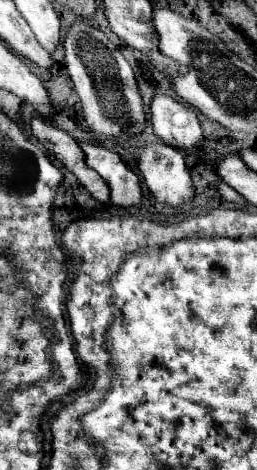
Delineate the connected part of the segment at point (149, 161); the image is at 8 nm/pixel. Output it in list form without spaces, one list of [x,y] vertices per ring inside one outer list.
[[[157,142],[157,144],[145,146],[145,148],[141,148],[137,160],[139,160],[139,172],[147,180],[145,184],[147,184],[149,192],[153,194],[153,198],[159,204],[177,208],[177,206],[187,204],[187,202],[191,202],[195,198],[195,186],[193,186],[191,174],[187,170],[185,156],[179,150],[175,150],[173,146],[169,146],[165,142]]]

